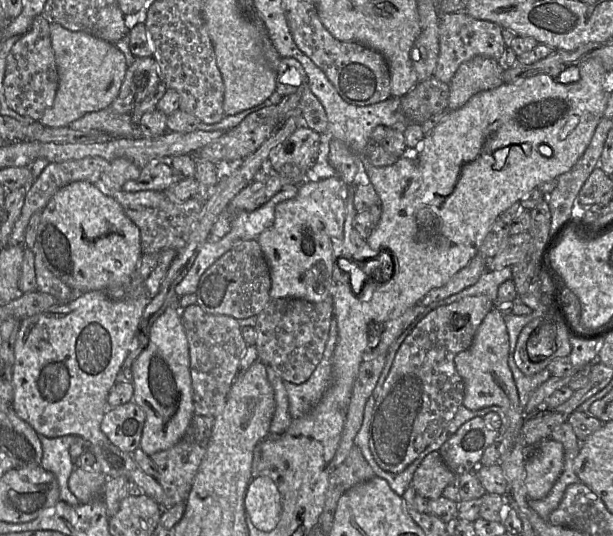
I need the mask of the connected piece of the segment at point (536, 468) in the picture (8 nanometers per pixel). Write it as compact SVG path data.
M551 438L531 448L532 453L525 463L527 497L542 500L550 493L563 471L565 452L562 444Z

